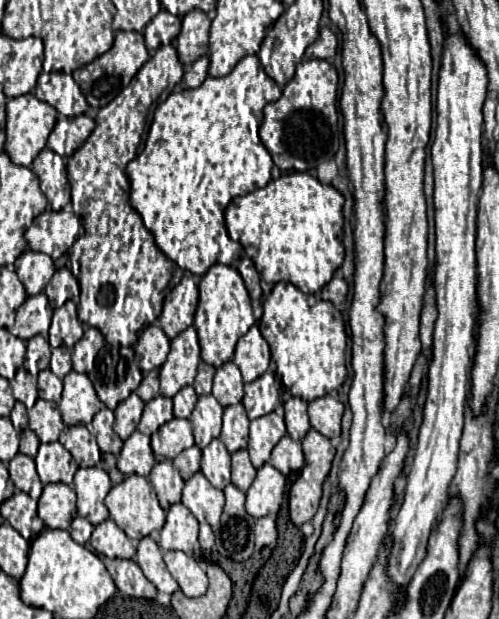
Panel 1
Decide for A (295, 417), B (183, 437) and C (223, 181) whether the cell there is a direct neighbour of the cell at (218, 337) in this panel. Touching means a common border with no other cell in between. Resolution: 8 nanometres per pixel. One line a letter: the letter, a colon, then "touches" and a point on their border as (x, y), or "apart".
A: apart
B: apart
C: touches (213, 265)

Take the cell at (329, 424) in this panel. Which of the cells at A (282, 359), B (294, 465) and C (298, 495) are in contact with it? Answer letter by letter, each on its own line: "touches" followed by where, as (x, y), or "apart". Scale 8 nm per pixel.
A: touches (320, 397)
B: apart
C: touches (323, 435)

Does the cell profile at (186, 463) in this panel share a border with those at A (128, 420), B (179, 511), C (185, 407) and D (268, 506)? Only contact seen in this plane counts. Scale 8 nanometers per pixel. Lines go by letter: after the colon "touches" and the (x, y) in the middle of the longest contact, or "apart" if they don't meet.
A: apart
B: apart
C: apart
D: apart

